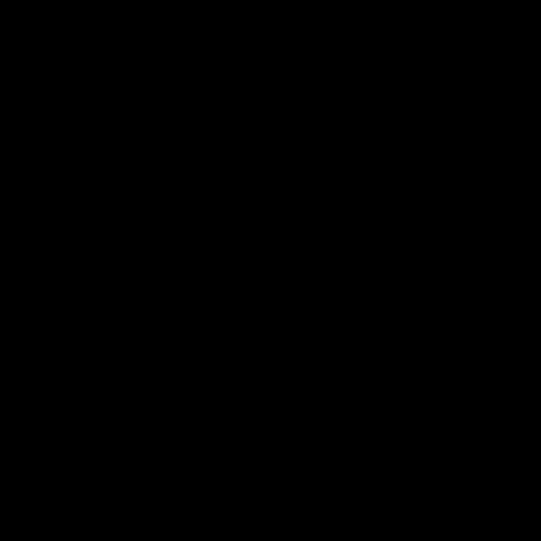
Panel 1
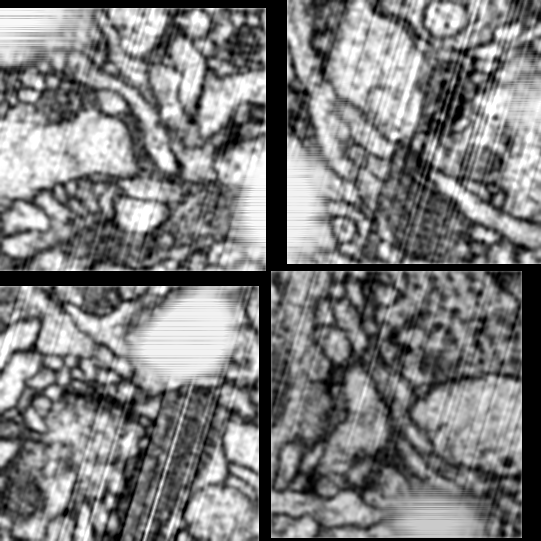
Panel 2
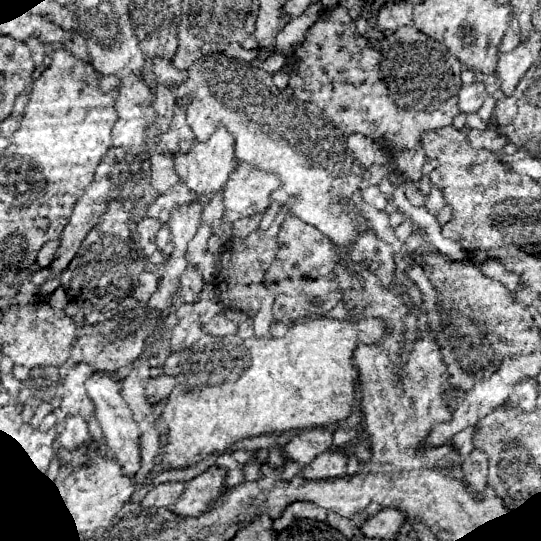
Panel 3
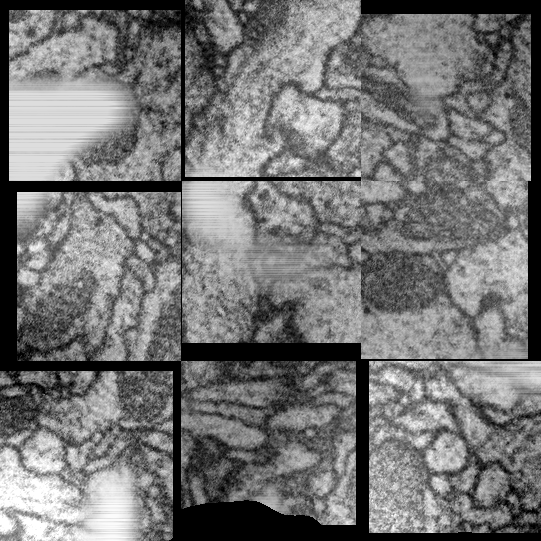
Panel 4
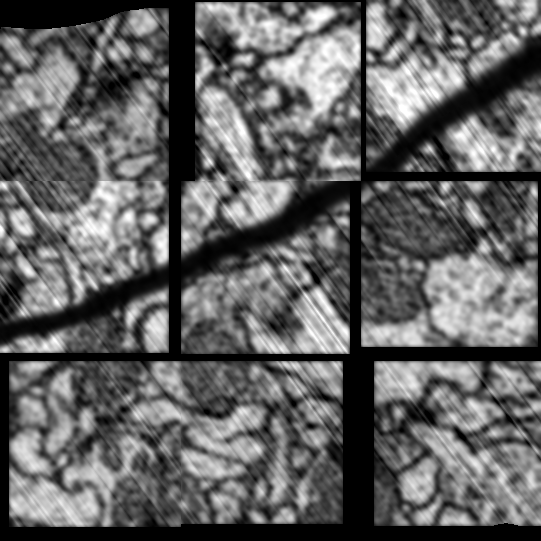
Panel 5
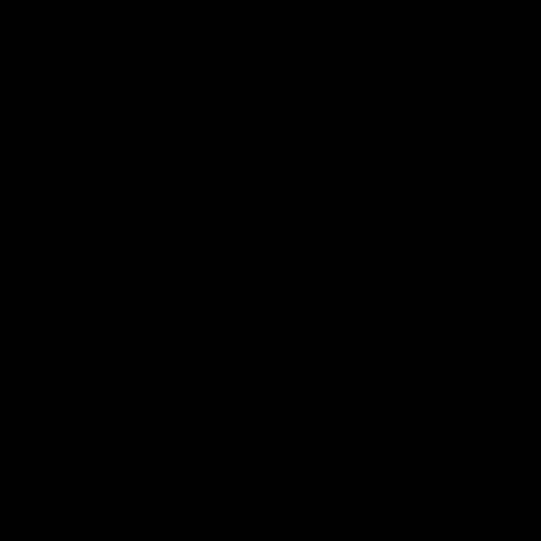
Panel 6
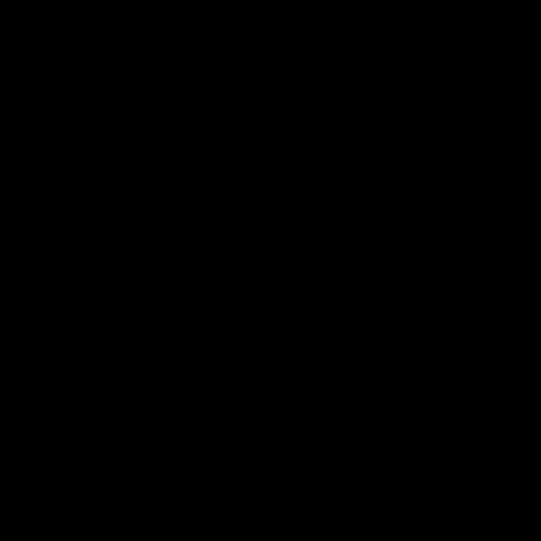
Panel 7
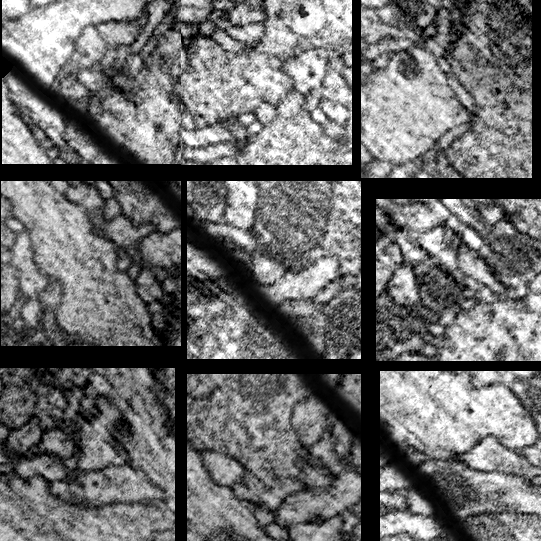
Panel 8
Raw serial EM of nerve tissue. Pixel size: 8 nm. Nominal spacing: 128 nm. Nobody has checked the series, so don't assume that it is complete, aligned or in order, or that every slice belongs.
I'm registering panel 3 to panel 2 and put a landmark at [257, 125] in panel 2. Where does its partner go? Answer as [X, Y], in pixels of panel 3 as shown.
[66, 469]

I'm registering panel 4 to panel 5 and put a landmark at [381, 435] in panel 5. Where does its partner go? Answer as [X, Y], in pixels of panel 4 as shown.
[413, 407]

